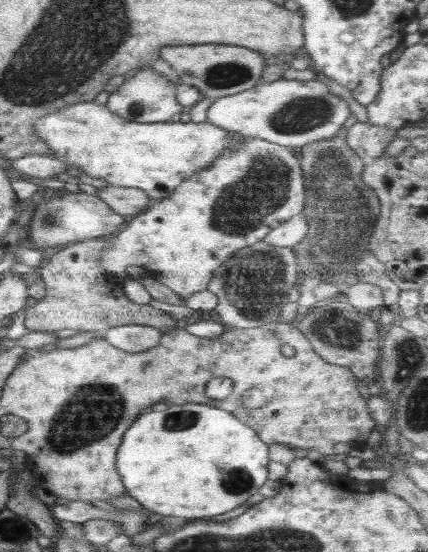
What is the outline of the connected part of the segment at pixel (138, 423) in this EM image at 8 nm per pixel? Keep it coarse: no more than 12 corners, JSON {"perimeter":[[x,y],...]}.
{"perimeter":[[173,405],[125,431],[143,507],[203,519],[267,481],[269,445],[227,410]]}

